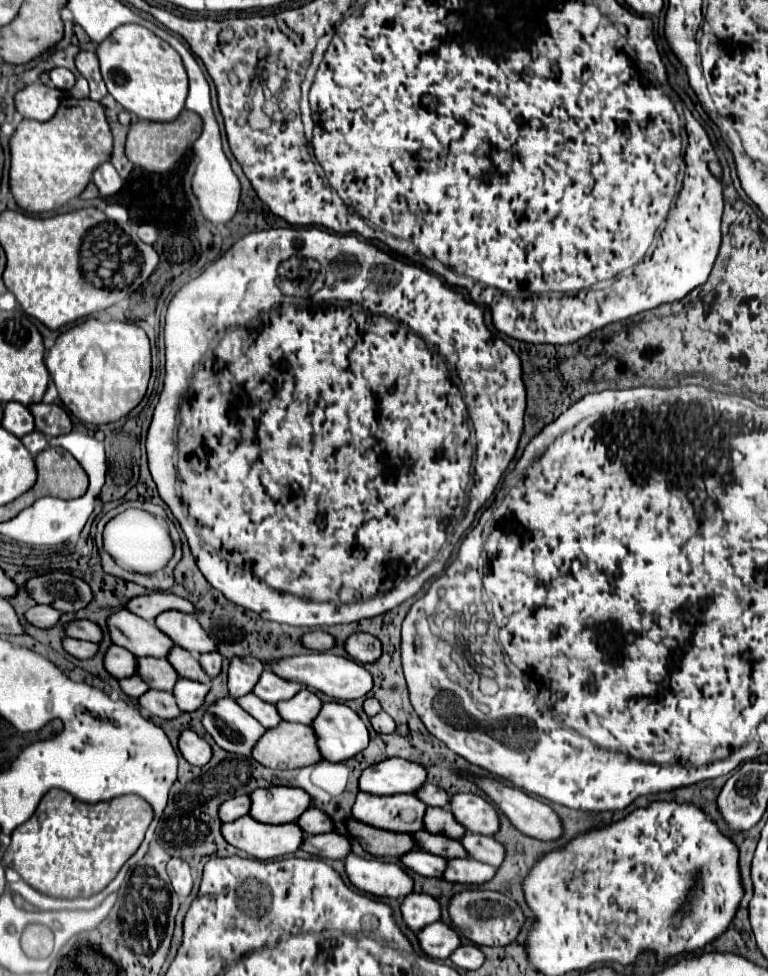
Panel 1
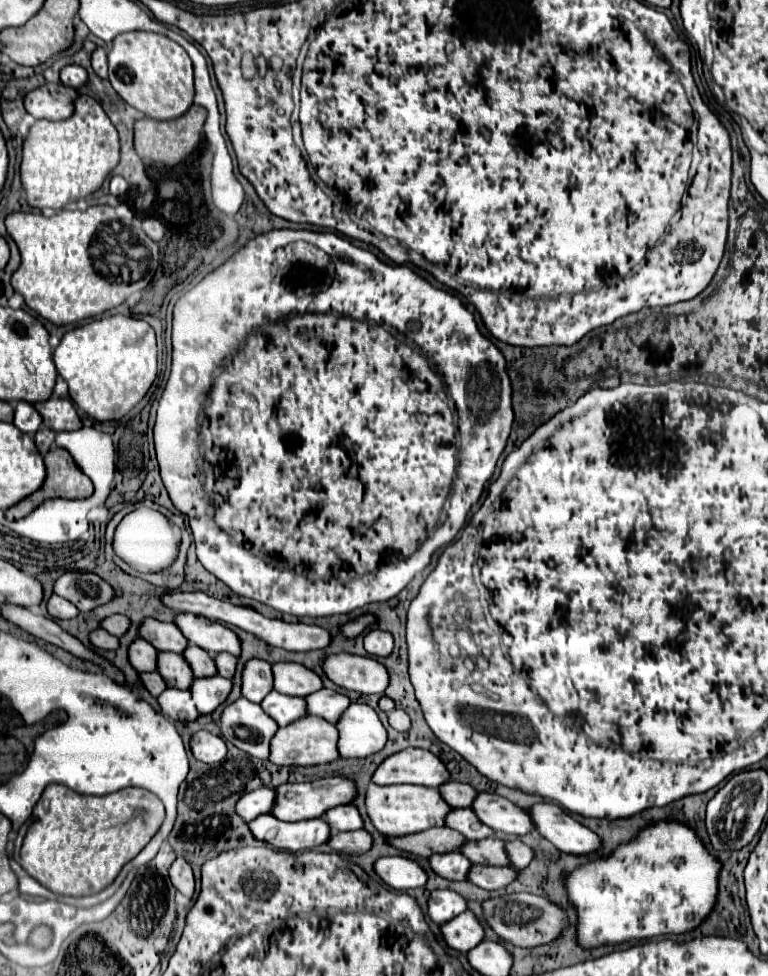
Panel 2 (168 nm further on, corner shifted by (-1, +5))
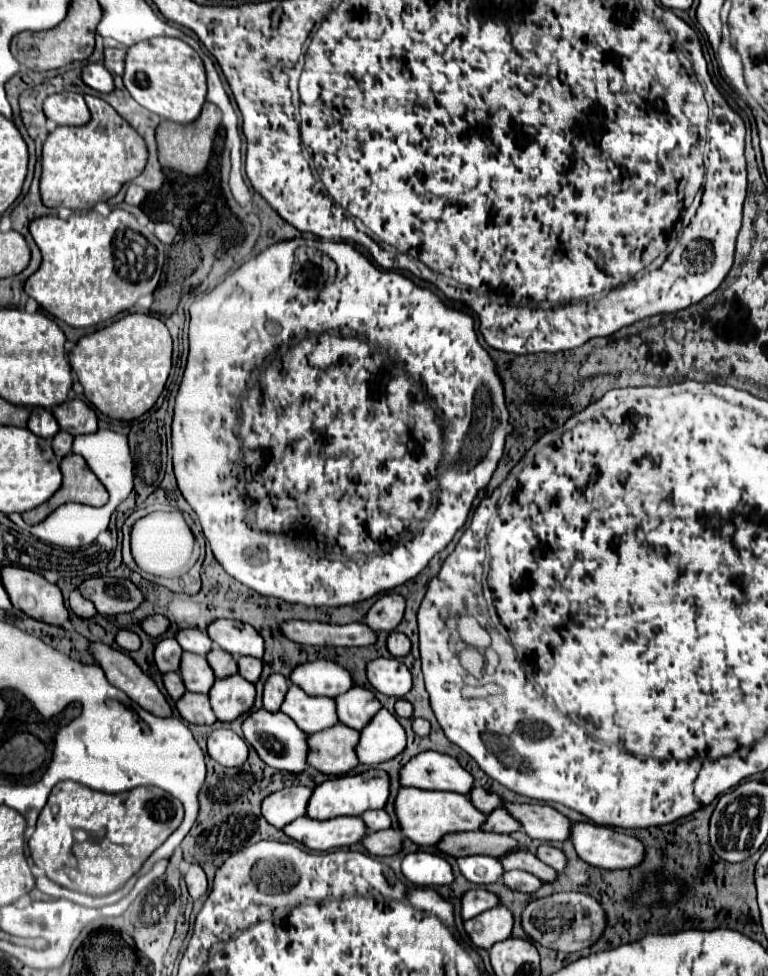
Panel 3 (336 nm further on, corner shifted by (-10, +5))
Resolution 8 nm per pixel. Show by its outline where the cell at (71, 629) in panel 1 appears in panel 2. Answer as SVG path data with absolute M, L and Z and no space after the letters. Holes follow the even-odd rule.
M108 616L100 622L100 628L104 628L106 632L110 632L112 636L122 636L128 630L128 618L126 616Z

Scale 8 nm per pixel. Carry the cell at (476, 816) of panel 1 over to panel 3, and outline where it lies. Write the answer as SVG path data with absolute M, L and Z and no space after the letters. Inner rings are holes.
M509 804L503 806L515 816L527 836L547 842L565 842L571 836L571 820L547 804Z

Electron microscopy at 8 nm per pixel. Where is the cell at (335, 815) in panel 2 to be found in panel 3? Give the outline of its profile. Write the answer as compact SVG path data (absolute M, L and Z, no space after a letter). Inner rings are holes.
M371 810L371 812L365 812L361 818L365 820L369 832L391 828L391 818L389 818L389 814L385 810Z

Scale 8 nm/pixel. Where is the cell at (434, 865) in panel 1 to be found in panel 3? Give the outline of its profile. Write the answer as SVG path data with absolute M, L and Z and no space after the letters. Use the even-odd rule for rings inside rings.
M465 856L457 860L461 874L473 884L491 884L499 882L503 876L501 862L491 856Z

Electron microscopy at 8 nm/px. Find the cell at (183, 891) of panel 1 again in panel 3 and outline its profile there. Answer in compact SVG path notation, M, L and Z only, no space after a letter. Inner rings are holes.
M191 864L187 874L185 874L185 882L189 888L189 894L193 900L201 898L207 892L207 876L203 872L203 868L199 868L199 864Z

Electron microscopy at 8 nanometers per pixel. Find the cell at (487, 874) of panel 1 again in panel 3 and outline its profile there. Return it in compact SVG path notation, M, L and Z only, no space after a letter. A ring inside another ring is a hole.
M523 870L505 872L503 884L507 884L511 890L519 890L519 892L537 892L543 886L543 882L537 876L523 872Z

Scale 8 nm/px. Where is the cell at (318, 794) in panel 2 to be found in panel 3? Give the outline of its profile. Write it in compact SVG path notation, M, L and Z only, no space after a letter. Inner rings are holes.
M367 770L355 776L331 778L313 790L313 796L307 806L307 816L315 820L329 820L337 816L361 816L367 810L385 808L389 800L389 786L391 786L391 778L385 770Z

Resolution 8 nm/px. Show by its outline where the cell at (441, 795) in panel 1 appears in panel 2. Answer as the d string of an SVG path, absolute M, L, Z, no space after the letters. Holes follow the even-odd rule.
M448 780L448 784L438 788L438 792L452 808L468 808L476 796L476 790L472 786L454 780Z

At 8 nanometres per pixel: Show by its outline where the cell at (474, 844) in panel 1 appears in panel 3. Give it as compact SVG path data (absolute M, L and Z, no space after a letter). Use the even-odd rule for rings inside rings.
M541 844L535 854L537 854L539 860L543 860L545 864L549 864L549 866L555 868L557 872L561 872L561 870L567 866L567 856L563 854L563 850L559 850L559 848L555 848L555 846Z

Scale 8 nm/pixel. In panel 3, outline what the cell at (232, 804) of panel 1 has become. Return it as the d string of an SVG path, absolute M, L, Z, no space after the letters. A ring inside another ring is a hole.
M289 786L283 788L263 800L261 812L269 824L275 828L283 828L293 820L305 816L307 800L311 798L311 788L305 786Z

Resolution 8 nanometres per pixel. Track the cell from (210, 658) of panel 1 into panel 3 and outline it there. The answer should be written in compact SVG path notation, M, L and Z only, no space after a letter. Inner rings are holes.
M243 656L243 658L237 660L237 664L239 664L239 674L241 674L245 680L249 680L249 682L253 682L253 684L259 680L259 676L261 676L261 672L263 672L263 662L261 662L259 658Z

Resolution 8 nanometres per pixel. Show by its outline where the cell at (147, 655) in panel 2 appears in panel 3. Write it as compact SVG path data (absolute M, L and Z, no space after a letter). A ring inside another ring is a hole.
M163 638L155 648L155 664L165 674L171 670L179 670L183 648L177 644L175 638Z

